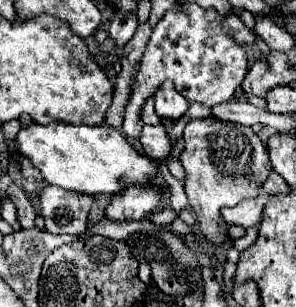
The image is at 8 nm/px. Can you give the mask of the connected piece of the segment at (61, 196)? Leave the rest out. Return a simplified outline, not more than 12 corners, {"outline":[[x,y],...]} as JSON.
{"outline":[[45,186],[47,232],[81,236],[91,194]]}

